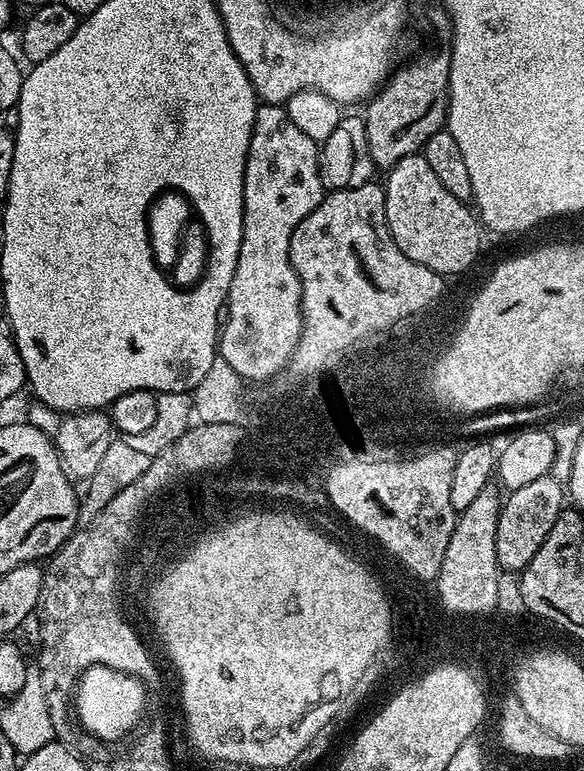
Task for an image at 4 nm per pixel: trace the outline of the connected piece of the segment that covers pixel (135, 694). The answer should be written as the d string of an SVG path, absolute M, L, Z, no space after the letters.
M95 664L80 676L74 694L74 708L78 710L79 723L88 734L100 741L116 742L135 727L144 711L146 699L147 693L140 679Z

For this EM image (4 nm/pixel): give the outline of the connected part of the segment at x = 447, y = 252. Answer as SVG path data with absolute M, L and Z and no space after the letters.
M423 154L402 158L386 176L388 181L382 184L386 222L402 254L445 278L466 271L480 252L482 228L473 209L442 186Z

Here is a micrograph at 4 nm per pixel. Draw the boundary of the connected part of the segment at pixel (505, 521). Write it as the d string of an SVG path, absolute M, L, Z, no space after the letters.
M549 474L530 482L526 486L518 486L518 490L508 492L500 506L500 517L497 524L497 562L505 573L519 574L524 567L538 554L538 546L546 542L546 534L554 530L554 522L558 522L560 513L566 508L566 488L563 483Z

